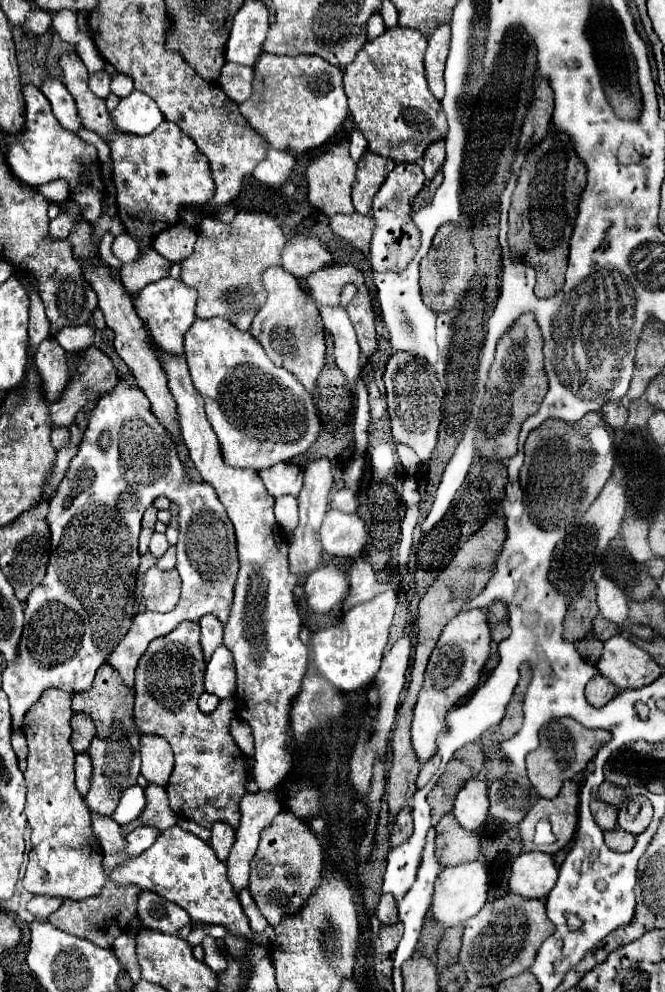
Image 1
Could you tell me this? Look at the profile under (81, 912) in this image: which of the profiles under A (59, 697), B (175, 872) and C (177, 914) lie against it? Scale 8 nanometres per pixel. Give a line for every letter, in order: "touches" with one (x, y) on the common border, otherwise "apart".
A: touches (88, 896)
B: touches (126, 884)
C: touches (136, 902)

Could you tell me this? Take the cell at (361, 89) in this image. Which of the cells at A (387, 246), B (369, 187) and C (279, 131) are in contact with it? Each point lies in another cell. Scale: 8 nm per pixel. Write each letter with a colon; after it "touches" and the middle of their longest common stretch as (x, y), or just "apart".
A: touches (409, 161)
B: touches (382, 156)
C: touches (345, 91)

